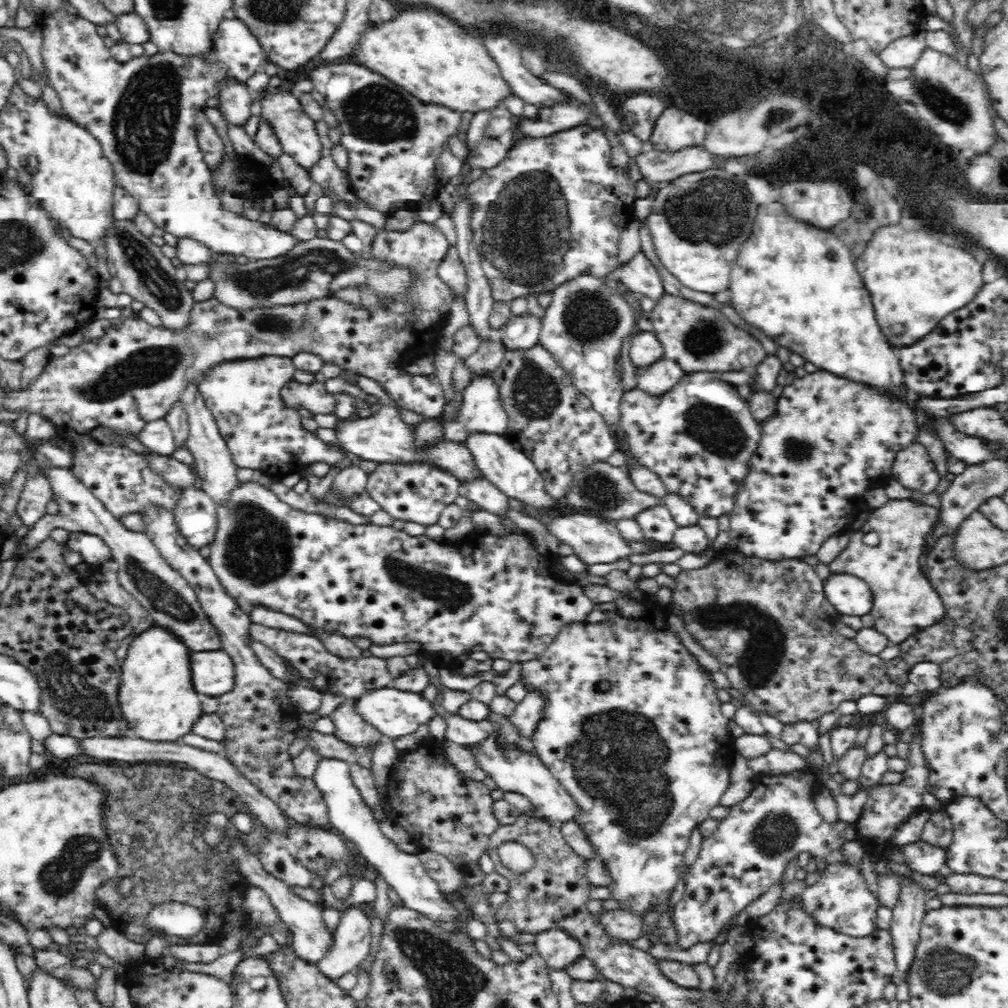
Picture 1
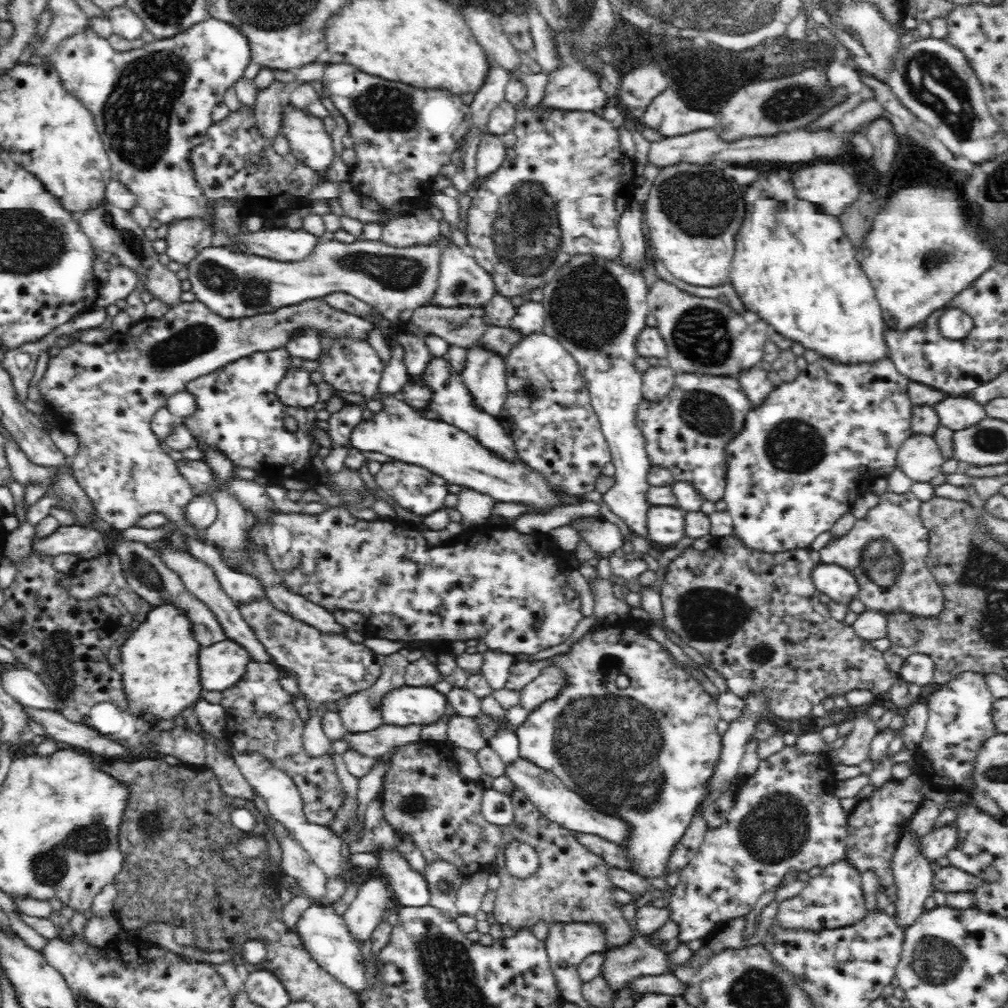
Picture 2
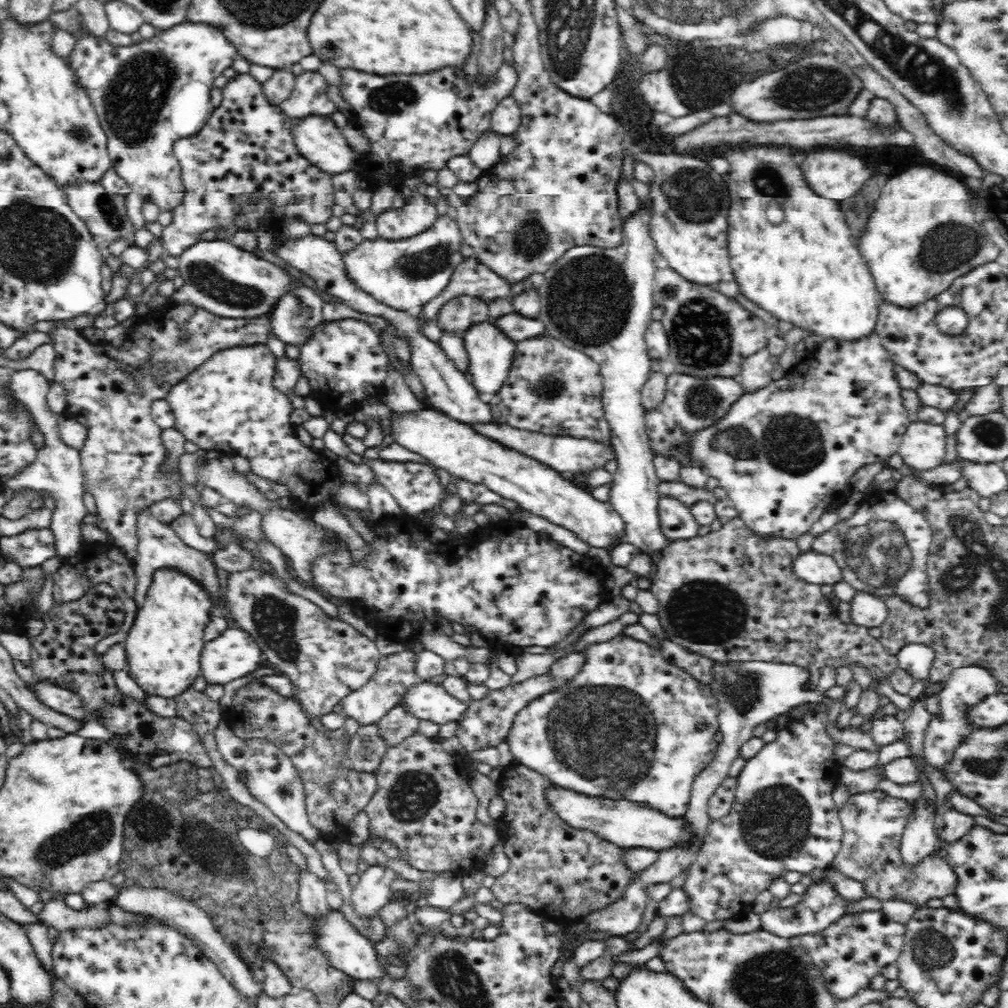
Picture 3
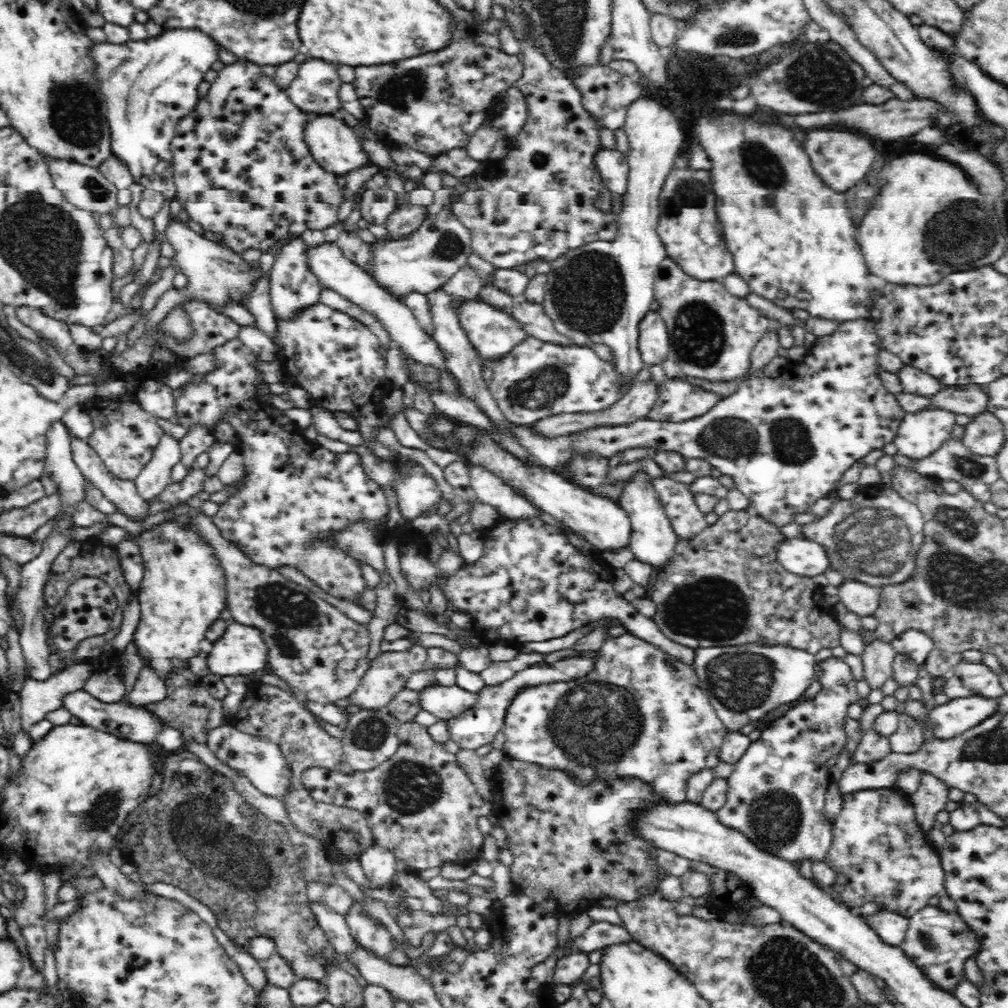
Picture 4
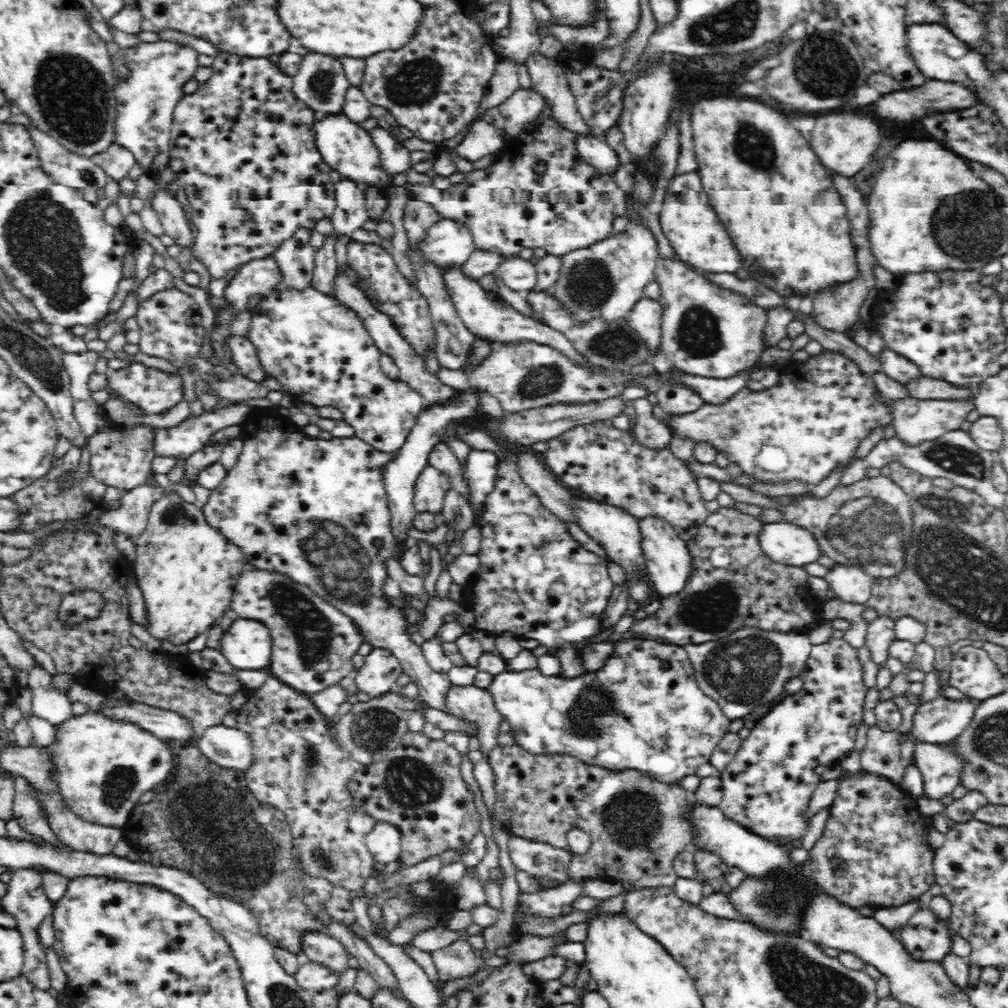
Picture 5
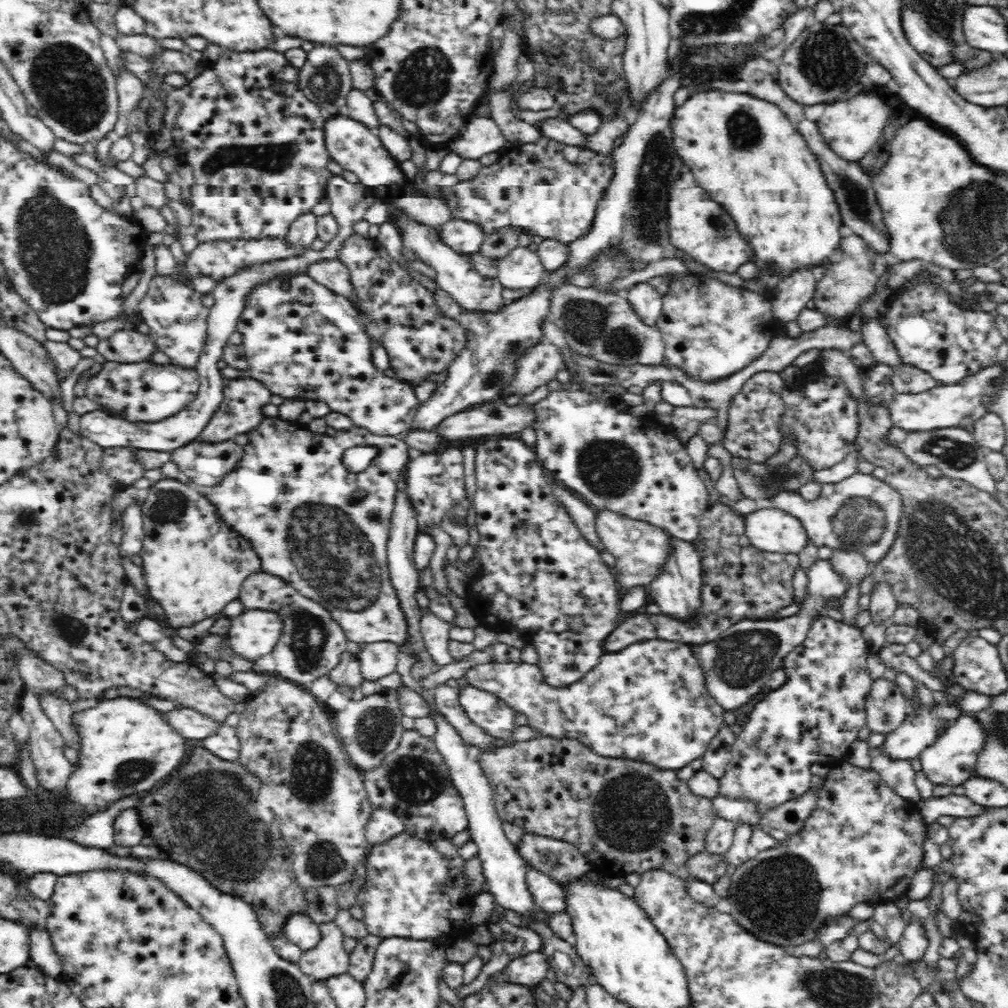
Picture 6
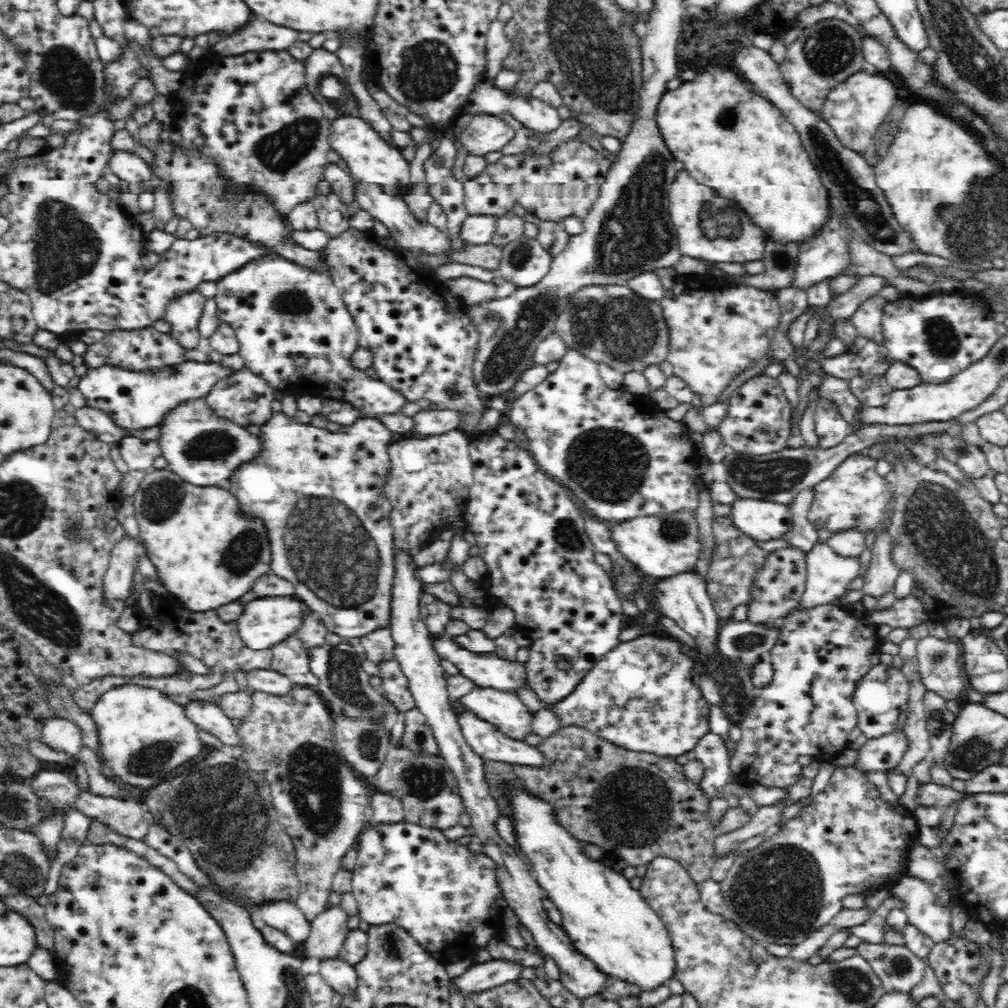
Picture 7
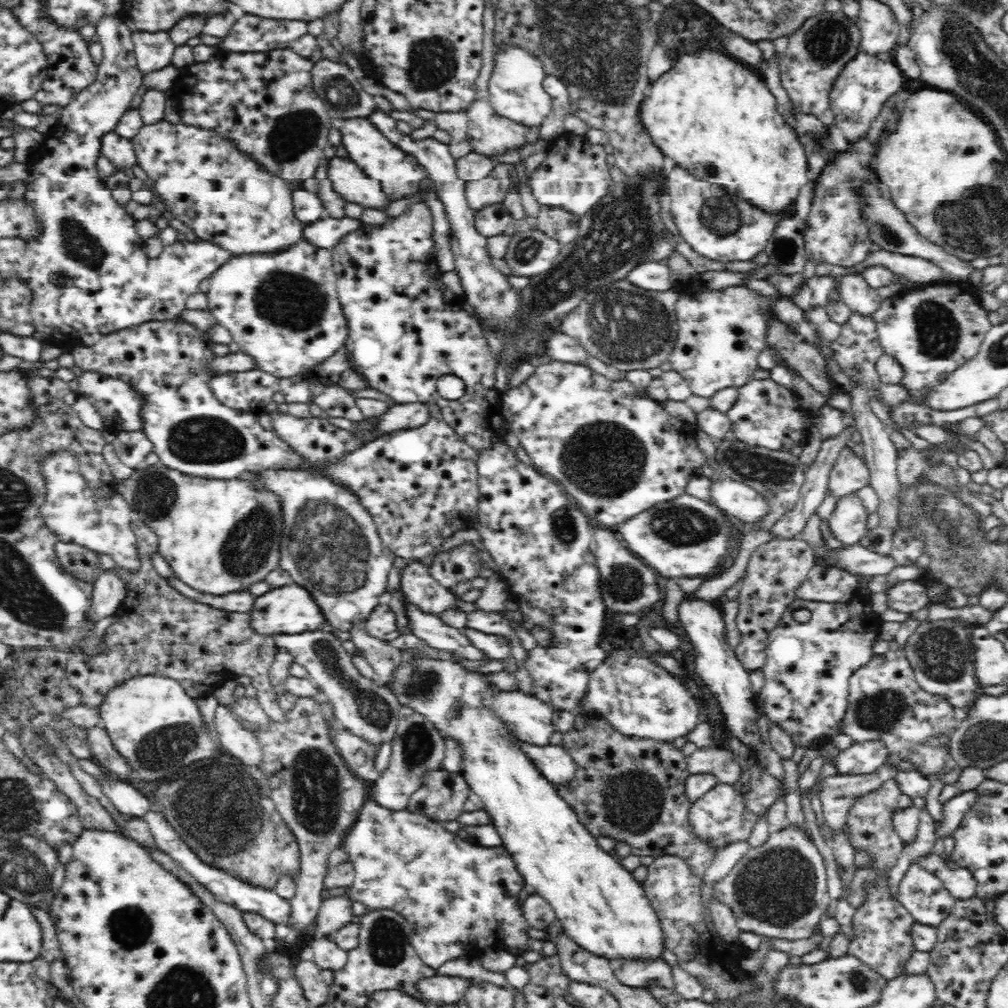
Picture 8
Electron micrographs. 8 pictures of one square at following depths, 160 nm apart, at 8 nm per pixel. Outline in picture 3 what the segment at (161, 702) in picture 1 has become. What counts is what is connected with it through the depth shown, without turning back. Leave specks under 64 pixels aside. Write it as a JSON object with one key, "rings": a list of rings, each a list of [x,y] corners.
{"rings":[[[158,568],[147,589],[144,605],[124,640],[129,676],[145,693],[175,698],[201,674],[204,632],[217,604],[202,581],[175,568]]]}

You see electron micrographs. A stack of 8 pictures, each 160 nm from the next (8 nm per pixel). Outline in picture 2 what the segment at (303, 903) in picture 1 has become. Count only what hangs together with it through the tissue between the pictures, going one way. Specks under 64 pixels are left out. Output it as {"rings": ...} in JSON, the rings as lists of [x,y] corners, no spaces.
{"rings":[[[311,905],[302,912],[296,927],[304,948],[326,972],[356,992],[360,992],[366,986],[366,964],[365,960],[362,960],[363,942],[352,934],[346,925],[346,919],[334,911],[332,905]]]}

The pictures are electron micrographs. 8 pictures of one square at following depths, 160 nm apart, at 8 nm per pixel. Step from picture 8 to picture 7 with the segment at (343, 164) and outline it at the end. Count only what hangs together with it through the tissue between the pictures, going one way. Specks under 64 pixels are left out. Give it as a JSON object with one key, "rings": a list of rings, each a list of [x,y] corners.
{"rings":[[[354,180],[353,188],[354,198],[360,205],[360,209],[366,211],[372,218],[381,220],[392,236],[396,237],[396,241],[400,245],[404,245],[404,248],[414,248],[414,250],[422,251],[424,254],[447,253],[451,250],[446,233],[428,222],[420,222],[416,219],[406,202],[402,200],[401,195],[390,196],[390,194],[382,192],[382,188],[378,184],[368,184],[366,181]]]}

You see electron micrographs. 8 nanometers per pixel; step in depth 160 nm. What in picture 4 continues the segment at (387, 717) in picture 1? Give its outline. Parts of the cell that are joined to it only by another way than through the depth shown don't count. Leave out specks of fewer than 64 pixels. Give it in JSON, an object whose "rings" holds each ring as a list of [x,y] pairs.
{"rings":[[[430,686],[420,692],[420,706],[432,712],[439,720],[458,716],[479,701],[479,693],[451,686]]]}

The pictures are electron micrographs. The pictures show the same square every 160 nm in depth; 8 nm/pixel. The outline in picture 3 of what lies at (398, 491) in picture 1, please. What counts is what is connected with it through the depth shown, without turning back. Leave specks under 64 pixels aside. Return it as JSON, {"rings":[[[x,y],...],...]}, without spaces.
{"rings":[[[378,458],[371,461],[369,472],[374,474],[378,482],[397,500],[405,516],[417,517],[440,502],[442,488],[439,477],[429,464],[414,461],[390,462]]]}

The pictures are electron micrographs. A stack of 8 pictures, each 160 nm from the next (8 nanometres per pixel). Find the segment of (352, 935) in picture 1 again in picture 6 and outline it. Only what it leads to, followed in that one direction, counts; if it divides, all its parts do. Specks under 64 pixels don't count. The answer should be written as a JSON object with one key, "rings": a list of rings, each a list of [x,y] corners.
{"rings":[[[372,805],[370,821],[366,826],[366,840],[371,845],[379,845],[396,833],[405,830],[404,822],[396,812],[382,806]]]}

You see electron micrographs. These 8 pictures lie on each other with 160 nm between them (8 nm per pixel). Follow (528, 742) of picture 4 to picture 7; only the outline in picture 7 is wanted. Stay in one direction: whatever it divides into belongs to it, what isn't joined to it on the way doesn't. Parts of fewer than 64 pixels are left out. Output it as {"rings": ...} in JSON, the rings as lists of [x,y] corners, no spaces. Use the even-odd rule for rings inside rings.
{"rings":[[[429,633],[431,646],[434,650],[446,660],[450,660],[459,670],[462,676],[470,678],[476,686],[481,688],[498,688],[499,690],[508,690],[517,692],[519,687],[528,684],[526,680],[526,671],[524,671],[523,663],[518,661],[509,661],[497,657],[492,653],[472,652],[466,649],[449,634]],[[650,634],[636,637],[620,644],[602,656],[576,691],[556,706],[545,706],[557,716],[560,726],[584,725],[626,749],[658,753],[660,756],[680,756],[693,750],[698,739],[710,731],[710,705],[703,698],[700,688],[693,682],[694,663],[681,651],[680,643],[670,638],[658,638]]]}

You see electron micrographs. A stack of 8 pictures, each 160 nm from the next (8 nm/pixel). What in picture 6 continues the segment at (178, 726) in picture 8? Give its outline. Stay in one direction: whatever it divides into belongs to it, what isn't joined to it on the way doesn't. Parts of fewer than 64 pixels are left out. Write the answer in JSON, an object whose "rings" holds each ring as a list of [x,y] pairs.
{"rings":[[[138,697],[102,699],[93,708],[74,713],[72,720],[82,748],[78,750],[78,763],[69,776],[66,794],[89,815],[106,810],[112,801],[158,787],[158,782],[184,762],[193,746],[192,740],[172,727],[166,713]]]}

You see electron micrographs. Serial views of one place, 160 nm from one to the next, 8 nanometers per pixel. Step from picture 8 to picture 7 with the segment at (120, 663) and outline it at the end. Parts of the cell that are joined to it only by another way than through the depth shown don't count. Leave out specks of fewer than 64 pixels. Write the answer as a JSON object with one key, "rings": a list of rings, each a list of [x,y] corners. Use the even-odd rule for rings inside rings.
{"rings":[[[167,592],[166,596],[152,597],[148,602],[154,616],[149,617],[137,610],[138,630],[129,633],[132,646],[144,648],[145,650],[161,652],[170,658],[174,658],[180,667],[170,676],[119,676],[119,674],[108,674],[94,678],[86,684],[80,684],[70,695],[80,710],[90,715],[93,706],[98,702],[102,694],[111,688],[124,684],[138,684],[139,686],[153,686],[162,691],[166,691],[170,697],[178,700],[178,703],[186,705],[192,700],[192,694],[196,690],[204,690],[216,687],[223,682],[224,674],[233,674],[236,670],[245,672],[248,675],[256,670],[271,670],[271,660],[273,659],[272,649],[252,649],[246,645],[246,641],[238,633],[237,621],[222,620],[217,614],[217,610],[206,610],[206,612],[193,612],[189,610],[175,596]],[[178,656],[191,656],[202,662],[208,671],[206,674],[197,674],[193,670],[188,670]]]}

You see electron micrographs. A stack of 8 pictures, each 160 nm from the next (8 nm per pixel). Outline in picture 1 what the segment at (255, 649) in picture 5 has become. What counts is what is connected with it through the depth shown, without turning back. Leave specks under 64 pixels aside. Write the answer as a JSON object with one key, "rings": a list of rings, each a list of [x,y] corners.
{"rings":[[[226,649],[194,651],[190,654],[194,688],[200,694],[219,697],[234,688],[237,673]]]}

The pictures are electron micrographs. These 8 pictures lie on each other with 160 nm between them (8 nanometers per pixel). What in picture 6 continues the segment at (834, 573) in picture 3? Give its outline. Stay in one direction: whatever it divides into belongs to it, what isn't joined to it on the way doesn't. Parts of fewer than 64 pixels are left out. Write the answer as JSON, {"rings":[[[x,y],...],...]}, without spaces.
{"rings":[[[761,504],[758,510],[754,510],[754,512],[748,514],[748,516],[744,515],[744,523],[744,533],[746,537],[755,548],[760,548],[762,551],[795,552],[796,554],[796,552],[800,552],[800,550],[806,546],[806,542],[808,542],[808,536],[802,527],[800,519],[780,508]]]}

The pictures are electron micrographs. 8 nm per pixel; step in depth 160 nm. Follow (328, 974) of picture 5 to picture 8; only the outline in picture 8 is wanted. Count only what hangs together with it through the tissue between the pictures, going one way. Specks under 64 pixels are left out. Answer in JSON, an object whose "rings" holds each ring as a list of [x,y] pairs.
{"rings":[[[348,894],[322,899],[321,907],[315,918],[317,936],[330,935],[341,926],[355,921],[352,915],[352,904],[354,904],[354,898]]]}

